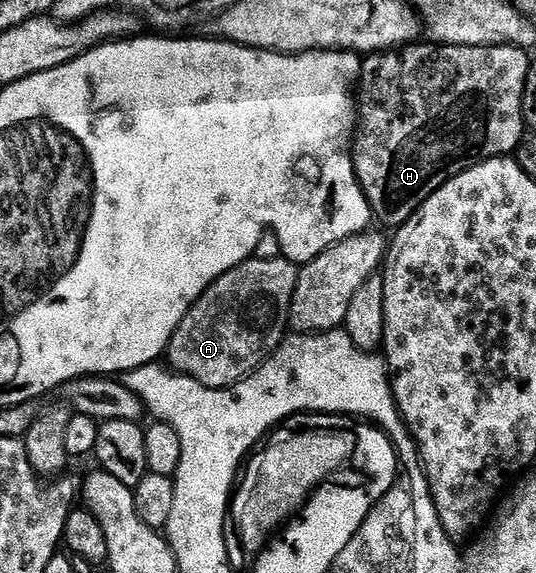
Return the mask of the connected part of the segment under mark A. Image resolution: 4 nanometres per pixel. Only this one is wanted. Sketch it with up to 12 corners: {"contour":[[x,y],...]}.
{"contour":[[298,266],[227,271],[173,332],[168,364],[227,389],[286,340]]}

